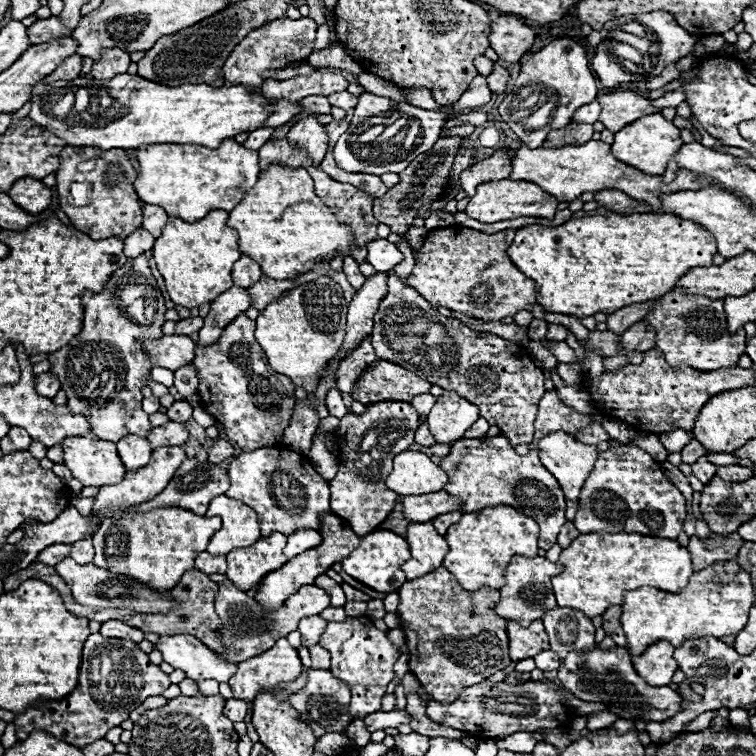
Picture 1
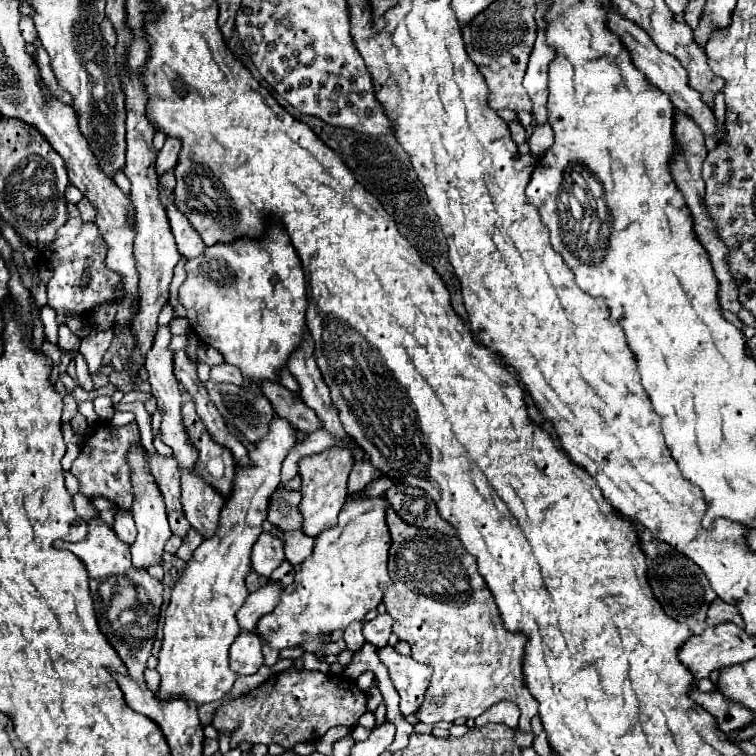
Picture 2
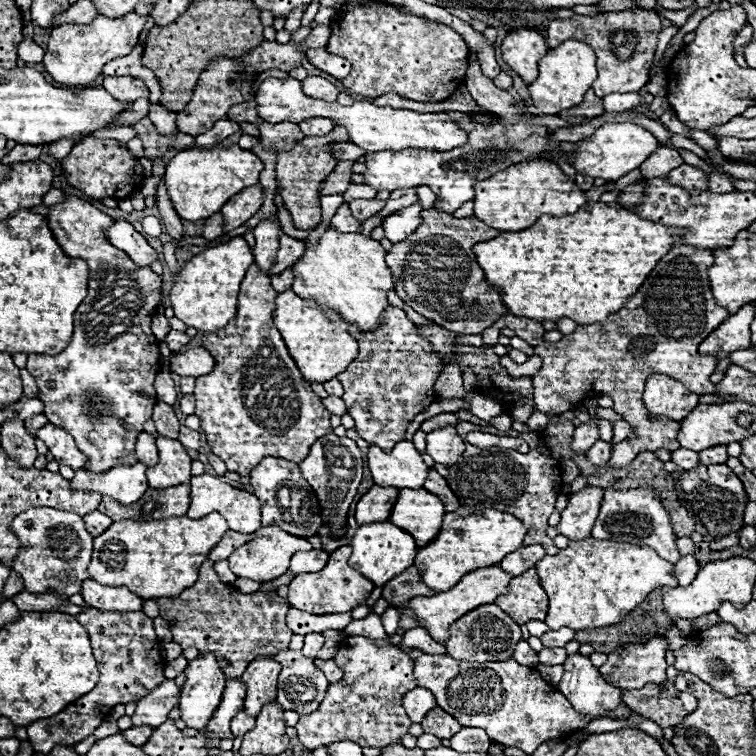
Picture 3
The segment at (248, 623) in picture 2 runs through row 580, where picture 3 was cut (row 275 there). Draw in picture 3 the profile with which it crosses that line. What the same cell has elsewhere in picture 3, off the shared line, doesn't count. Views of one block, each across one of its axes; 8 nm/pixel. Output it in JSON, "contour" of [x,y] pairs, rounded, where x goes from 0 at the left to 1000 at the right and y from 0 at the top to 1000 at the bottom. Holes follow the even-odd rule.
{"contour":[[[374,306],[370,310],[369,329],[365,340],[365,349],[357,354],[357,365],[373,362],[384,349],[389,349],[397,339],[402,336],[402,317],[389,317],[388,313],[378,311]]]}

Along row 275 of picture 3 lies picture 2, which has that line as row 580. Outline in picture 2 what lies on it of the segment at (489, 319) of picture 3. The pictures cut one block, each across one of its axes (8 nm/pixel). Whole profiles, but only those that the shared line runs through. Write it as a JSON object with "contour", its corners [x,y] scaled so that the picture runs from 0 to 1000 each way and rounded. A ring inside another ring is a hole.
{"contour":[[[519,672],[511,675],[511,693],[513,693],[513,701],[516,701],[516,709],[519,709],[519,722],[516,722],[516,738],[513,738],[513,754],[516,754],[516,765],[519,765],[519,775],[513,778],[513,786],[508,786],[508,799],[511,799],[511,807],[513,812],[521,817],[521,828],[519,828],[519,836],[529,844],[529,847],[537,847],[542,854],[545,854],[545,870],[548,873],[556,873],[561,878],[569,878],[571,881],[571,894],[569,894],[569,905],[566,905],[566,913],[563,913],[563,923],[556,934],[556,955],[563,955],[563,958],[577,958],[582,952],[587,955],[603,955],[608,950],[632,950],[635,944],[640,944],[648,934],[664,929],[664,926],[675,926],[680,931],[685,931],[685,937],[690,939],[690,947],[688,947],[688,968],[690,971],[701,971],[704,968],[704,960],[701,960],[701,952],[712,944],[712,929],[698,918],[698,910],[693,907],[690,902],[690,892],[688,892],[688,870],[693,868],[693,844],[688,844],[688,839],[672,839],[672,833],[667,833],[667,828],[661,828],[661,812],[656,807],[656,799],[653,799],[653,791],[648,786],[648,780],[640,775],[640,765],[635,765],[635,757],[632,757],[632,749],[630,749],[630,738],[624,738],[606,717],[603,709],[593,709],[593,706],[582,706],[577,701],[556,701],[553,696],[540,696]]]}

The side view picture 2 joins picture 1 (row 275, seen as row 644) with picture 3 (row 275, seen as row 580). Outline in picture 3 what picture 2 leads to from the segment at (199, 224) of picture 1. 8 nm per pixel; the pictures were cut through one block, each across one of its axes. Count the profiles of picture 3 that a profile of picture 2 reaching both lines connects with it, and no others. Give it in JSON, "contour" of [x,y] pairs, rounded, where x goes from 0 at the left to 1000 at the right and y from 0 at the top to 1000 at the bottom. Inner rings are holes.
{"contour":[[[307,315],[299,323],[272,328],[254,339],[233,362],[233,373],[225,384],[225,399],[233,421],[267,439],[286,439],[296,434],[312,418],[315,381],[333,344],[333,333],[323,315]]]}

